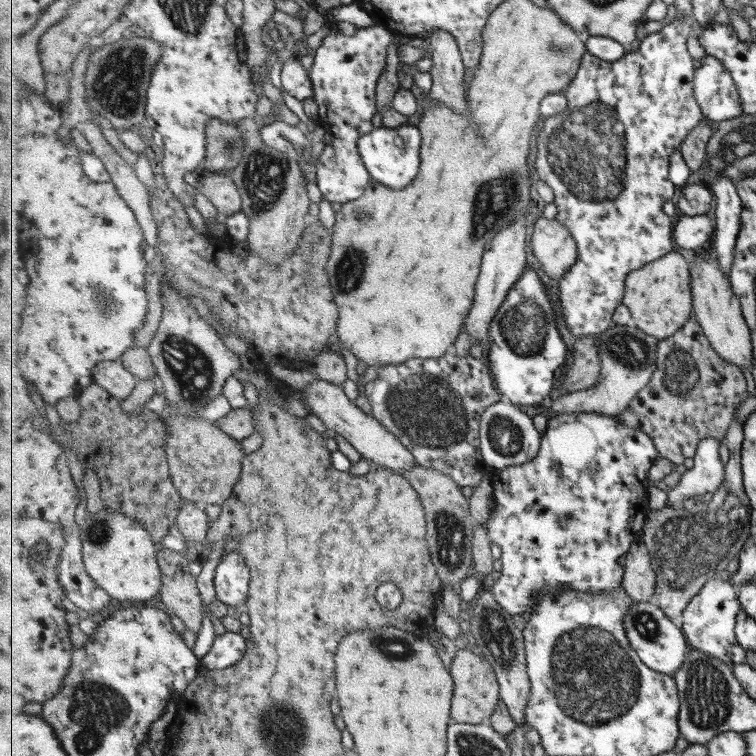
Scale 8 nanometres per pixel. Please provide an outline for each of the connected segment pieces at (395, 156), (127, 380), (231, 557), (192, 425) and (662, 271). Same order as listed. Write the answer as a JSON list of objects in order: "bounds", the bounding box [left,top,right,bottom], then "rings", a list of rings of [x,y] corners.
[{"bounds":[359,122,422,190],"rings":[[[415,122],[396,128],[385,128],[377,124],[372,132],[360,139],[359,147],[362,159],[373,180],[393,190],[401,190],[410,185],[420,171],[422,133]]]},{"bounds":[93,359,138,401],"rings":[[[120,359],[101,361],[93,369],[93,376],[95,384],[105,388],[121,401],[133,394],[135,384],[138,383],[136,376],[125,368],[125,364]]]},{"bounds":[214,550,251,612],"rings":[[[234,550],[221,557],[220,563],[215,568],[214,588],[217,598],[226,602],[232,612],[245,609],[249,599],[251,573],[245,557]]]},{"bounds":[165,415,246,505],"rings":[[[173,415],[165,418],[170,436],[168,449],[172,482],[185,500],[200,505],[223,505],[240,483],[246,458],[240,441],[220,429],[213,420]]]},{"bounds":[624,251,695,341],"rings":[[[677,251],[670,252],[636,270],[626,283],[624,305],[629,307],[633,320],[643,332],[656,336],[661,341],[676,334],[689,322],[695,312],[693,304],[691,264]]]}]

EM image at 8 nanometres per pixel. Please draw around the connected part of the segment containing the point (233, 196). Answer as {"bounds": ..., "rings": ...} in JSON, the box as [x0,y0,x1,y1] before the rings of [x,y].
{"bounds":[200,173,243,217],"rings":[[[214,173],[201,179],[200,192],[214,204],[221,215],[227,217],[242,210],[243,199],[230,173]]]}

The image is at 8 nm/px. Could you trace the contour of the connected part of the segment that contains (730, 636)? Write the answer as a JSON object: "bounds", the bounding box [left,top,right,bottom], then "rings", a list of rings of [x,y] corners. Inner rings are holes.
{"bounds":[680,578,747,668],"rings":[[[719,578],[707,581],[701,592],[691,599],[680,621],[691,647],[722,658],[732,668],[745,663],[747,650],[736,636],[737,616],[742,610],[740,603],[740,590],[735,590],[733,584]]]}

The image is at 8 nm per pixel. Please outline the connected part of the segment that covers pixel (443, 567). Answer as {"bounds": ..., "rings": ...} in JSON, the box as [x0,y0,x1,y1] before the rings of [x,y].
{"bounds":[402,464,477,588],"rings":[[[417,464],[417,467],[411,467],[402,476],[420,496],[427,514],[428,544],[442,583],[451,583],[458,588],[461,582],[469,578],[469,570],[473,566],[473,536],[477,524],[470,510],[470,500],[465,498],[462,486],[453,477],[437,469]]]}

